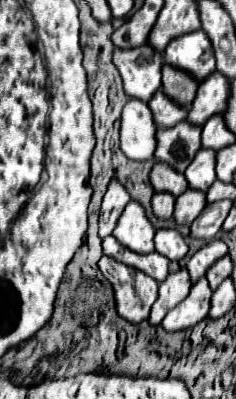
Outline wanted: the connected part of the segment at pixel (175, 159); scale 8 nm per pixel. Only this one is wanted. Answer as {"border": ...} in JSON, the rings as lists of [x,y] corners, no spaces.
{"border":[[[182,121],[170,129],[158,129],[158,159],[184,173],[196,151],[202,147],[200,133],[202,127],[188,121]]]}

